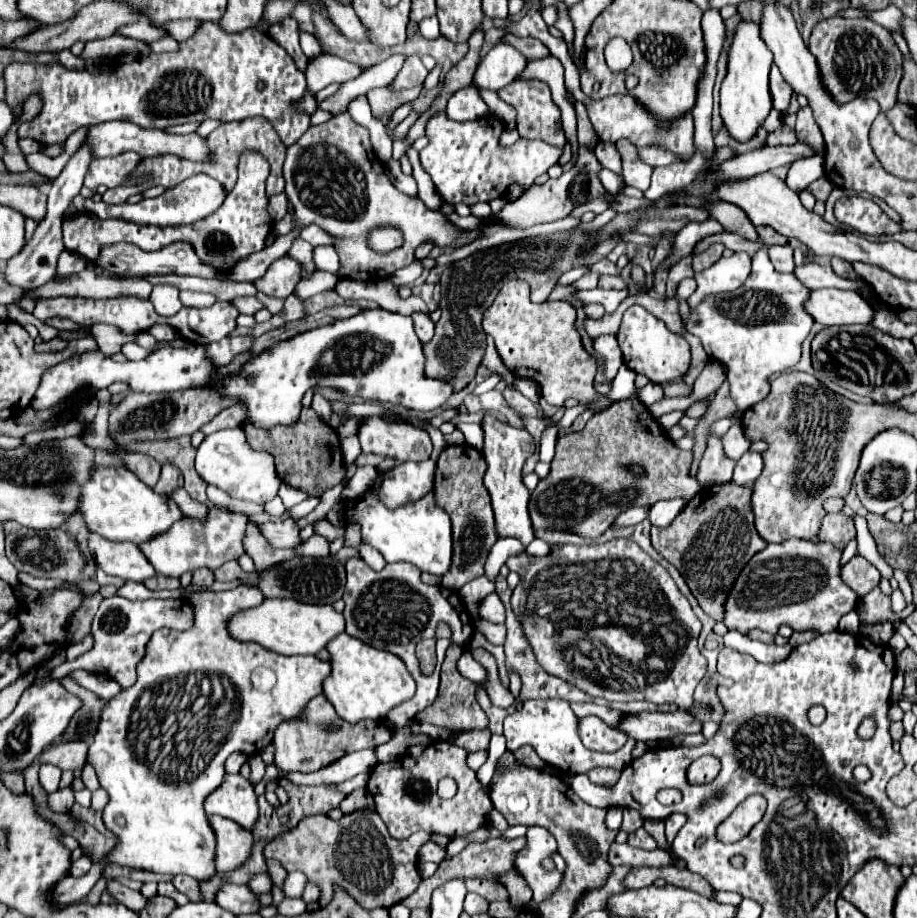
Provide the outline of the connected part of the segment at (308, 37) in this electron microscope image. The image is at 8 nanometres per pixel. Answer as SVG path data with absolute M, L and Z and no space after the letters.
M299 30L299 40L301 40L301 48L307 54L307 58L313 58L313 56L317 56L321 52L321 48L319 48L319 44L317 44L313 34L309 34L305 30Z

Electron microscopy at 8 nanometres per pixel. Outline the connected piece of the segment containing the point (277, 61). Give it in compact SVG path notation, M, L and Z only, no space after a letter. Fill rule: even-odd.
M203 22L201 28L189 38L181 42L181 50L173 54L149 54L145 58L137 56L121 56L121 66L115 74L89 74L89 72L75 72L65 70L61 64L53 66L39 66L31 62L11 62L5 68L5 102L13 108L15 116L23 114L23 104L29 96L39 94L43 108L31 122L21 122L17 128L17 136L27 136L39 140L41 144L65 142L65 138L77 130L79 126L87 124L101 124L107 120L127 120L135 122L143 128L157 128L163 130L167 126L195 122L199 116L215 118L221 122L243 120L249 114L265 116L285 146L291 146L301 138L301 134L311 126L305 114L289 112L287 106L293 98L301 96L307 88L305 74L295 66L293 58L281 48L273 38L265 32L257 30L243 30L239 34L227 34L213 22ZM257 82L265 82L265 90L257 90Z

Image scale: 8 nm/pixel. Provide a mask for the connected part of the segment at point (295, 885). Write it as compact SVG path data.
M289 872L287 882L283 886L285 896L299 898L299 894L303 894L303 890L305 890L305 884L307 884L307 876L303 872Z

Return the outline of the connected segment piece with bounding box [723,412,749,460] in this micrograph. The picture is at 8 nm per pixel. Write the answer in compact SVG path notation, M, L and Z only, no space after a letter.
M735 412L727 416L729 420L733 420L729 432L723 436L723 448L725 448L725 454L733 460L739 460L747 450L749 450L749 442L747 442L747 437L745 436L744 430L737 420L735 420Z

